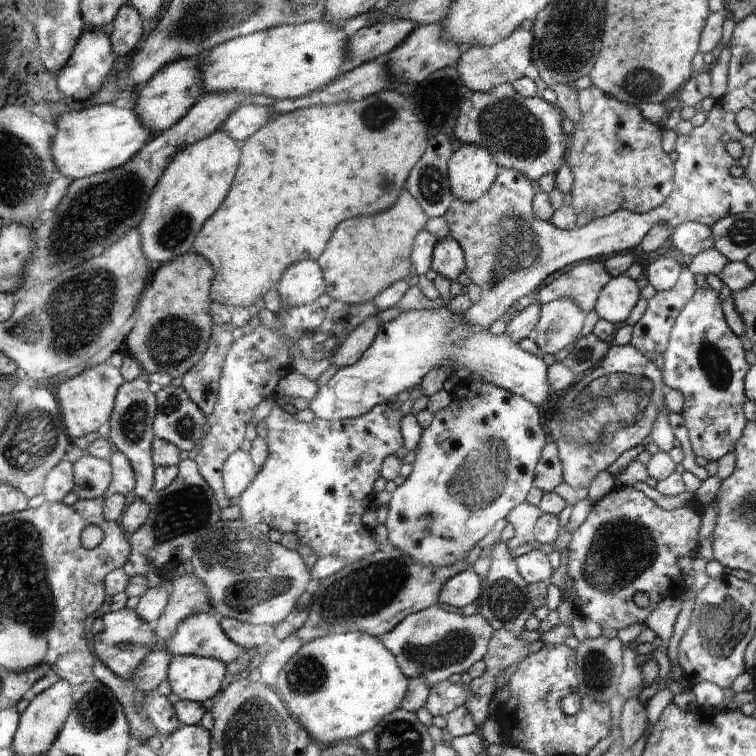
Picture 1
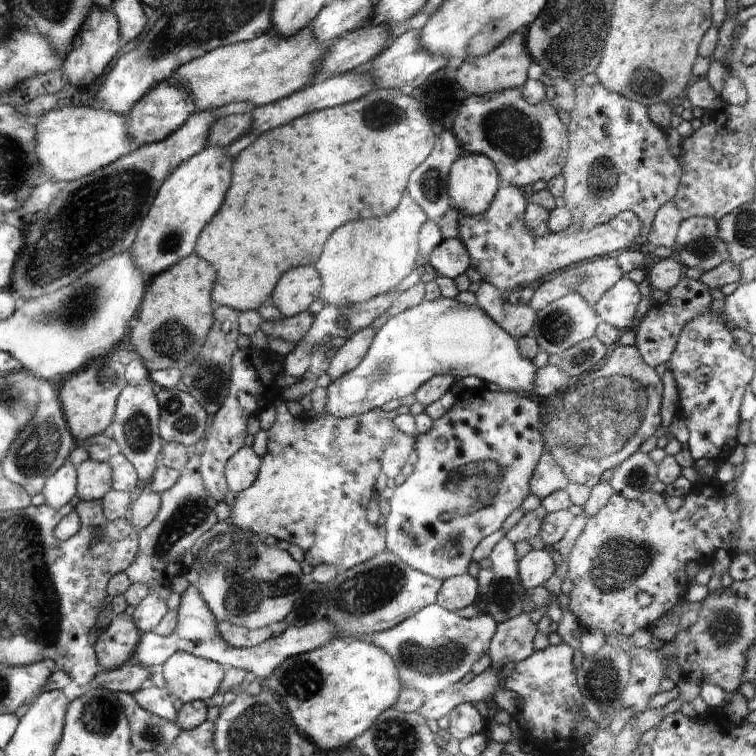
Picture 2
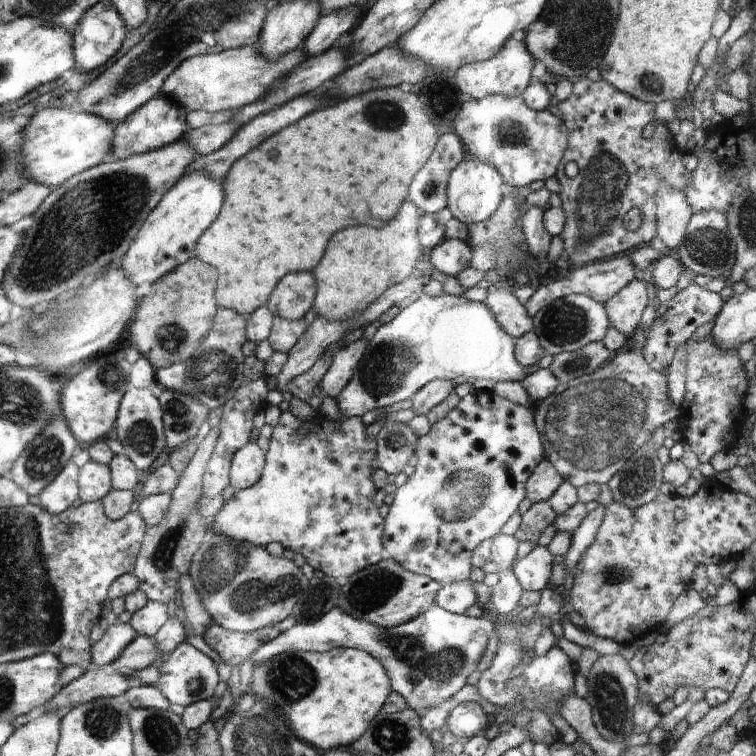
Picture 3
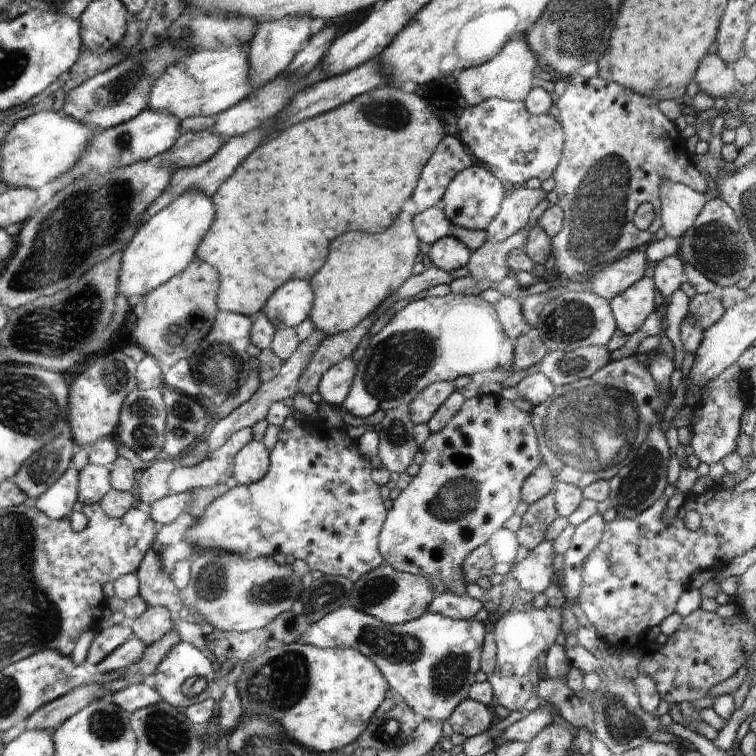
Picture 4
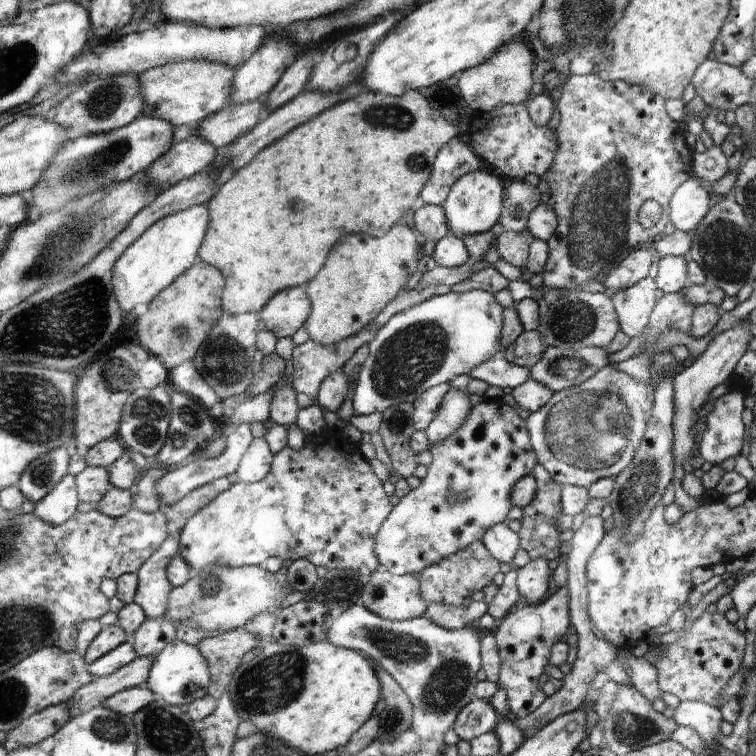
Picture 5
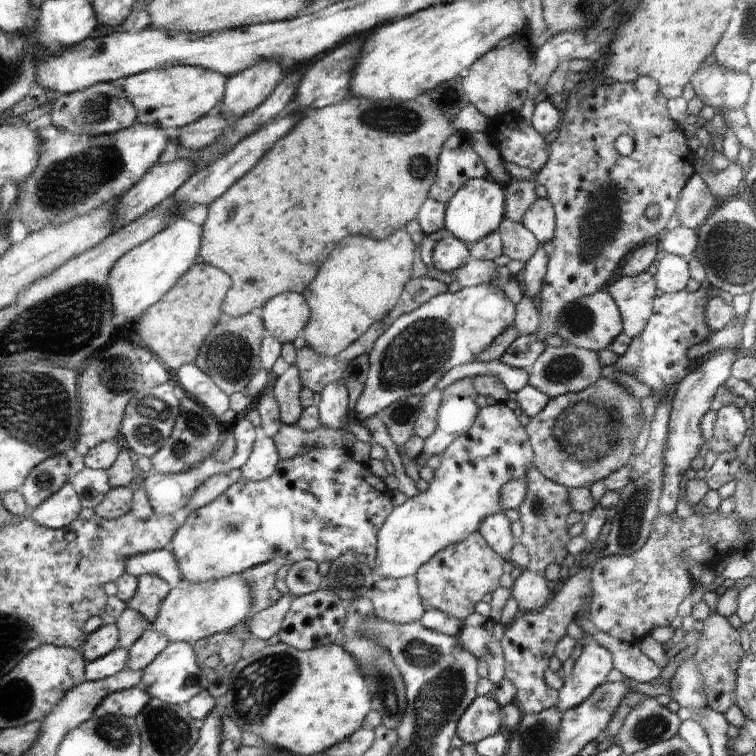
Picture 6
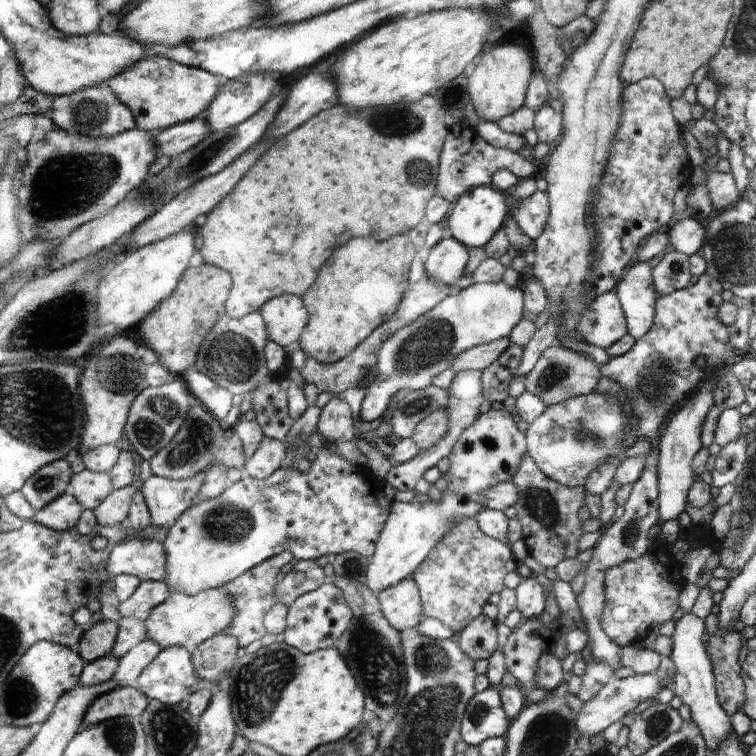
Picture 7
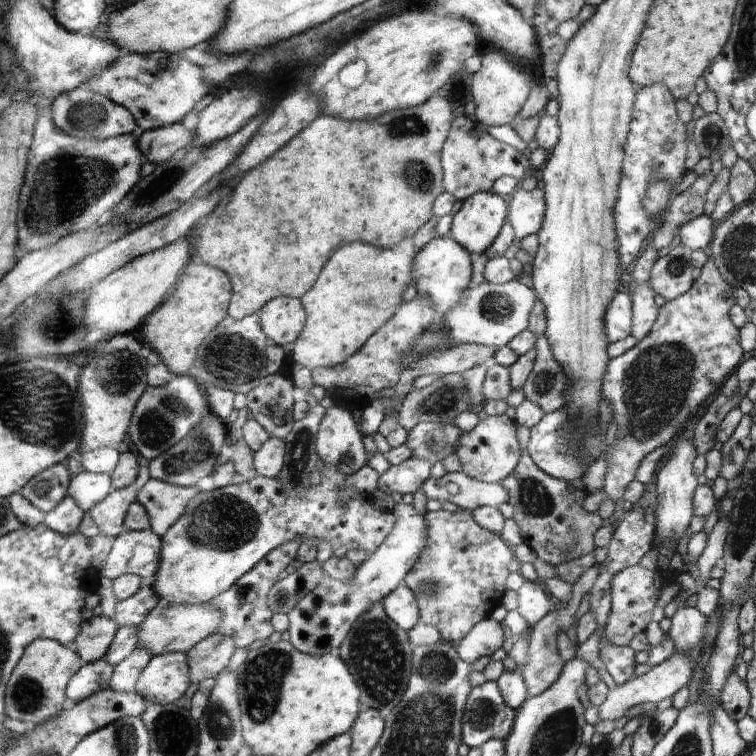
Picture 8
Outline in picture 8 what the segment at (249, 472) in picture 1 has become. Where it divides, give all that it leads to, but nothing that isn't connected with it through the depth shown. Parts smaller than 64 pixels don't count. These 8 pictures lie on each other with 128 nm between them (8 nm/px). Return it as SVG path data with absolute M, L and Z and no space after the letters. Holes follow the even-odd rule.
M270 437L254 454L254 466L258 475L277 478L285 467L285 440Z

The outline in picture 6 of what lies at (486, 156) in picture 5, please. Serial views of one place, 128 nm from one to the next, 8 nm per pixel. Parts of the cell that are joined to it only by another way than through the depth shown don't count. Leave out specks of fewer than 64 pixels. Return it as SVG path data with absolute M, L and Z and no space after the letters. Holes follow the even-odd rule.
M519 113L491 118L485 134L501 151L503 164L513 163L534 173L549 163L550 151L545 136L524 122Z

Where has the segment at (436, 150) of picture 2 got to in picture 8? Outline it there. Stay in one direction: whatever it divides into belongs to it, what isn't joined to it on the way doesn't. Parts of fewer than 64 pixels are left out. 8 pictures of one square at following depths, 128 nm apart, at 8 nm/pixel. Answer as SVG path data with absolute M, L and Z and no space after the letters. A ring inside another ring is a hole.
M461 113L452 122L452 128L440 151L444 189L457 200L466 200L476 192L492 191L492 185L500 176L512 176L521 182L531 167L528 151L519 151L504 142L494 140L484 127L473 116Z

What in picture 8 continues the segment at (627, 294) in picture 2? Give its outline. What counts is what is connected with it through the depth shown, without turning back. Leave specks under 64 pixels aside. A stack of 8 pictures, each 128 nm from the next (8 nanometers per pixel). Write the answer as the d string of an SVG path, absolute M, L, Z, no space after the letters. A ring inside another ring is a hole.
M652 244L638 258L632 275L629 276L629 294L632 300L631 335L640 342L653 328L658 308L654 304L654 290L650 286L650 274L658 252Z

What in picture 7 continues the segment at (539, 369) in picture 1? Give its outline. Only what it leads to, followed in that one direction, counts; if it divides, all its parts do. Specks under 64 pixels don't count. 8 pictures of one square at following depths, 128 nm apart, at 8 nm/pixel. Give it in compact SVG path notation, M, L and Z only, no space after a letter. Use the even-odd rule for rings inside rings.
M503 280L495 283L474 283L460 293L448 295L430 312L400 328L390 336L378 352L378 368L374 382L367 386L359 417L372 422L384 415L401 394L422 390L432 378L453 364L456 356L478 345L509 338L513 328L525 318L525 293L521 285L510 286Z

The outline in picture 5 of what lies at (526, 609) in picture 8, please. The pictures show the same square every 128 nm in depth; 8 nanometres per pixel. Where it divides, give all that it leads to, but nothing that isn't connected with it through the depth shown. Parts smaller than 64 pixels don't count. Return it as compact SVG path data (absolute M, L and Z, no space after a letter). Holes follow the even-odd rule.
M541 557L517 568L517 588L528 604L541 603L545 599L552 574L548 565L549 561Z

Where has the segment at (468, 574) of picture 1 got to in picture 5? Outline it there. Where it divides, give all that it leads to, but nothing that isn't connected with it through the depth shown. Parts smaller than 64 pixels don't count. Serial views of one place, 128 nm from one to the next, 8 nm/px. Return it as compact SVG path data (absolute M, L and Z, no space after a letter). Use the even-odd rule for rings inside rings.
M471 599L462 605L430 603L425 616L443 628L462 629L466 626L476 625L487 612L487 606L485 601L476 602Z

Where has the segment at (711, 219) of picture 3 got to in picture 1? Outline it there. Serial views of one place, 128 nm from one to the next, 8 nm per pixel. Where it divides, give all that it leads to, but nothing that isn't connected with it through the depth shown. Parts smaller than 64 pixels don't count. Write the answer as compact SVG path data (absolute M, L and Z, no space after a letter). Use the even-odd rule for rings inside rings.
M691 221L677 227L672 232L670 239L673 248L692 258L703 251L713 249L715 243L710 227Z

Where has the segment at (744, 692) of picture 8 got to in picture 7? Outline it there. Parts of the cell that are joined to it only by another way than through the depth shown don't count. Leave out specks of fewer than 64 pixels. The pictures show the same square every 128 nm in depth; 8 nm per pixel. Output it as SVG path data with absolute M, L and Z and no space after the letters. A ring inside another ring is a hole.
M718 627L712 634L707 649L709 650L713 672L716 674L718 701L730 716L740 712L746 702L740 649L743 646L738 630L722 630Z

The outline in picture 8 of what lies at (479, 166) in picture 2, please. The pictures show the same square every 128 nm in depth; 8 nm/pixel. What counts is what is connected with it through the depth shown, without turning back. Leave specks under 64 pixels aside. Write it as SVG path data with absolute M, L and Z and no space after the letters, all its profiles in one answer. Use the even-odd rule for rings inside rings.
M493 190L476 192L463 201L452 220L449 235L470 254L481 255L501 234L508 204Z

